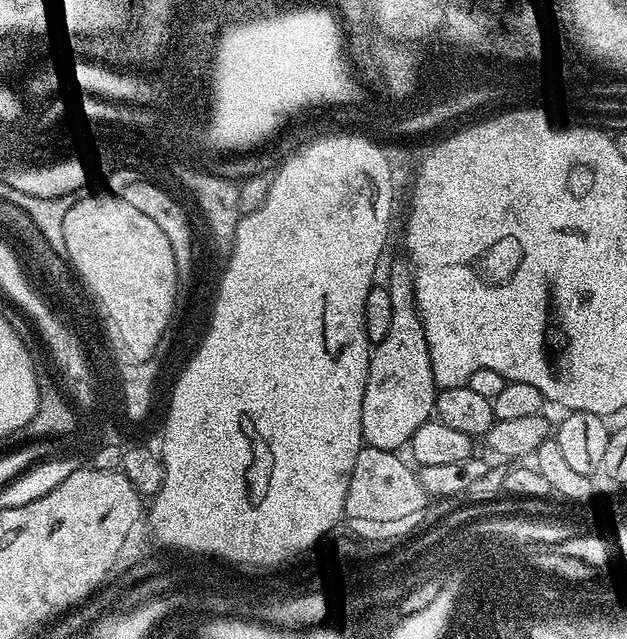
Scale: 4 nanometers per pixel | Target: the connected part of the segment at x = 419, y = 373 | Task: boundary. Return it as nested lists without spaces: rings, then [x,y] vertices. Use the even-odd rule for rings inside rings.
[[[403,259],[401,260],[394,261],[392,269],[388,272],[386,287],[390,294],[390,310],[394,310],[394,314],[390,318],[390,330],[386,330],[386,338],[382,338],[382,342],[378,342],[371,349],[366,374],[366,394],[362,394],[362,434],[365,445],[387,452],[396,452],[403,444],[405,447],[418,430],[418,426],[433,419],[438,391],[428,353],[426,330],[416,308],[416,294],[412,290],[410,268]]]

